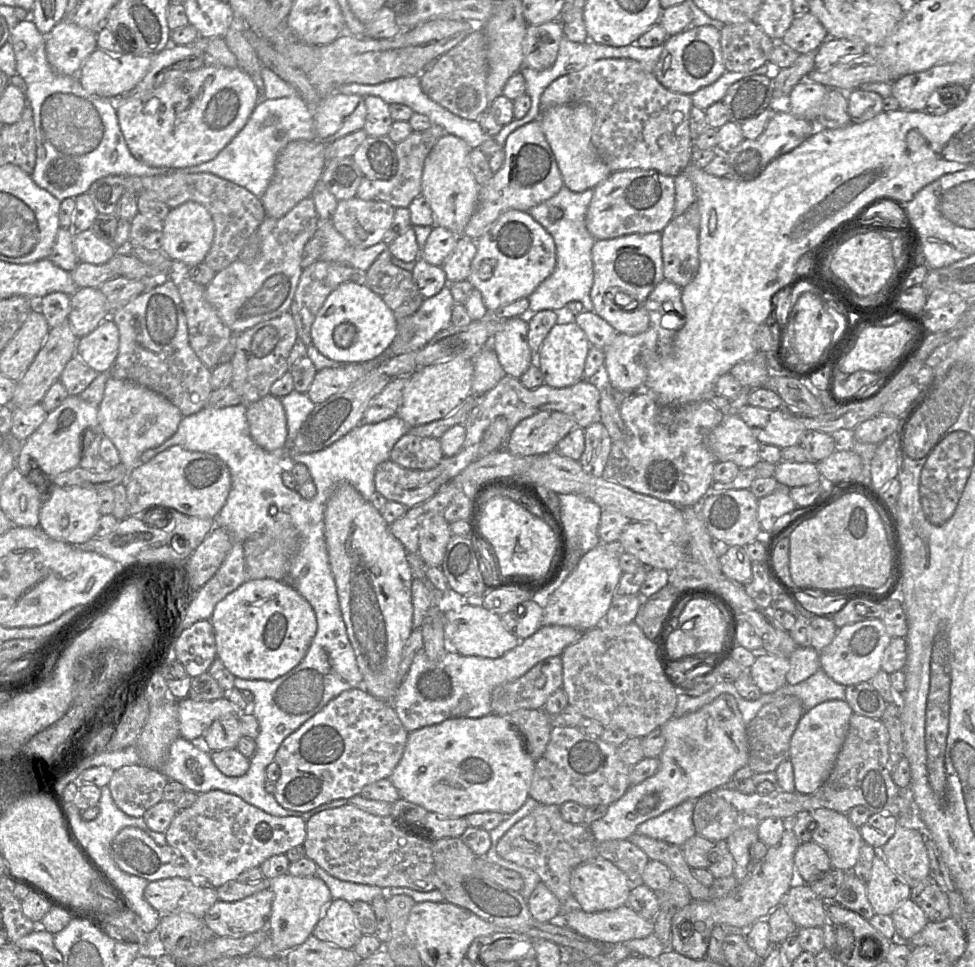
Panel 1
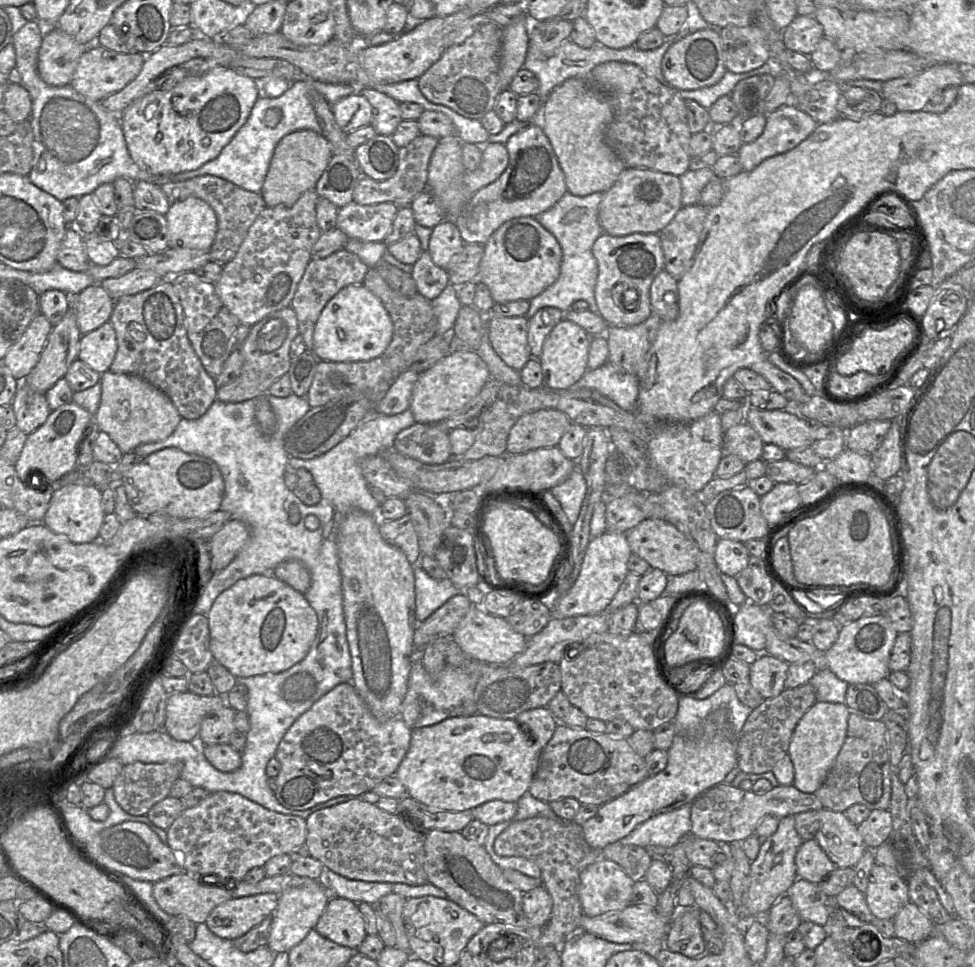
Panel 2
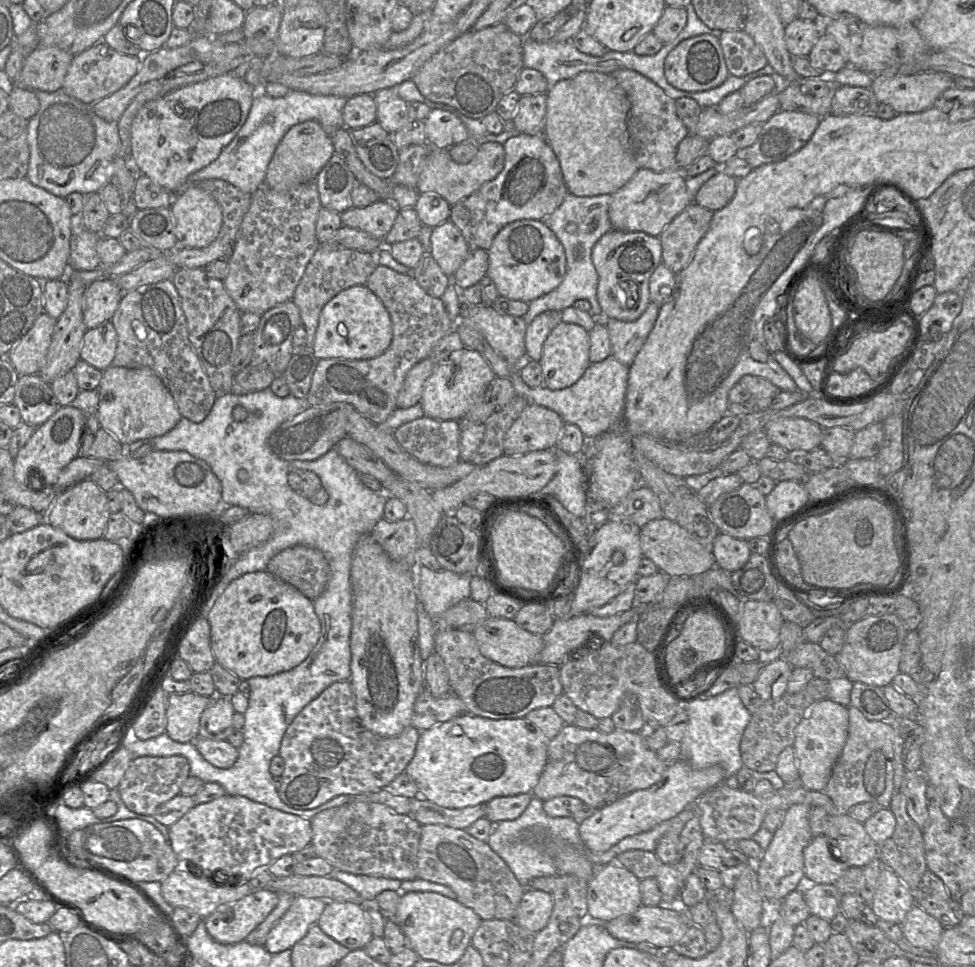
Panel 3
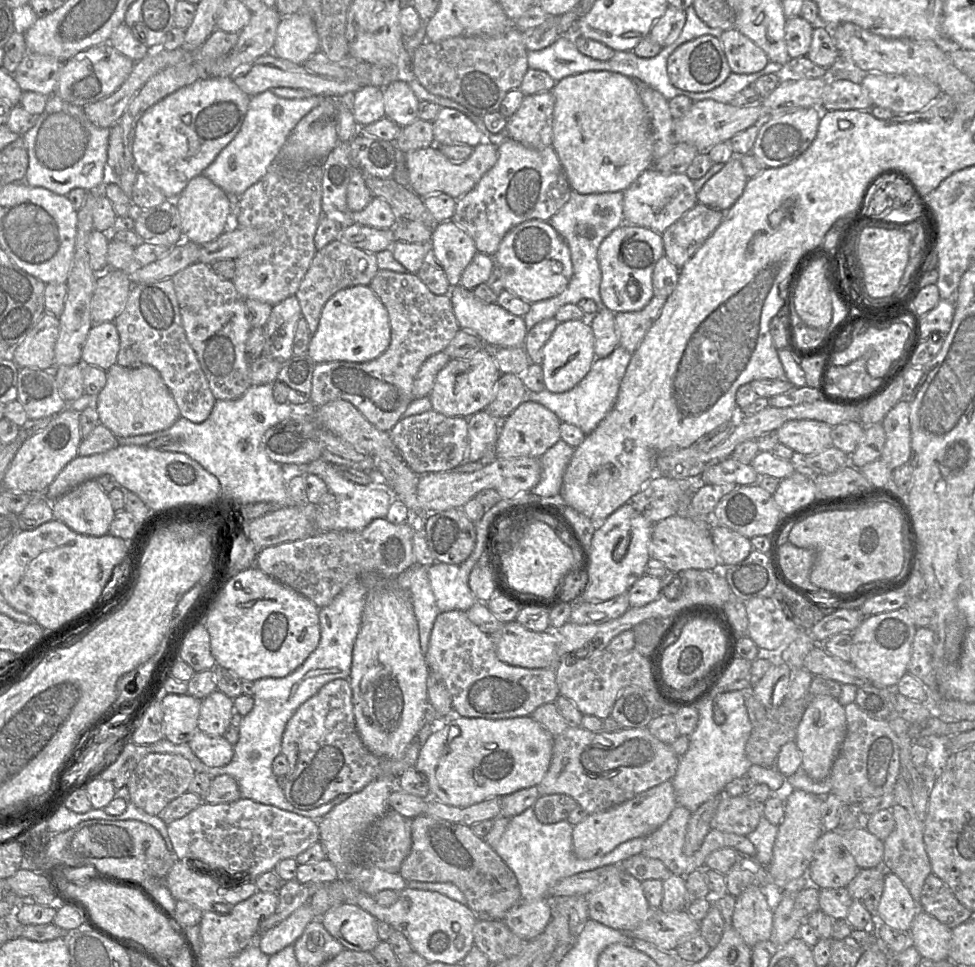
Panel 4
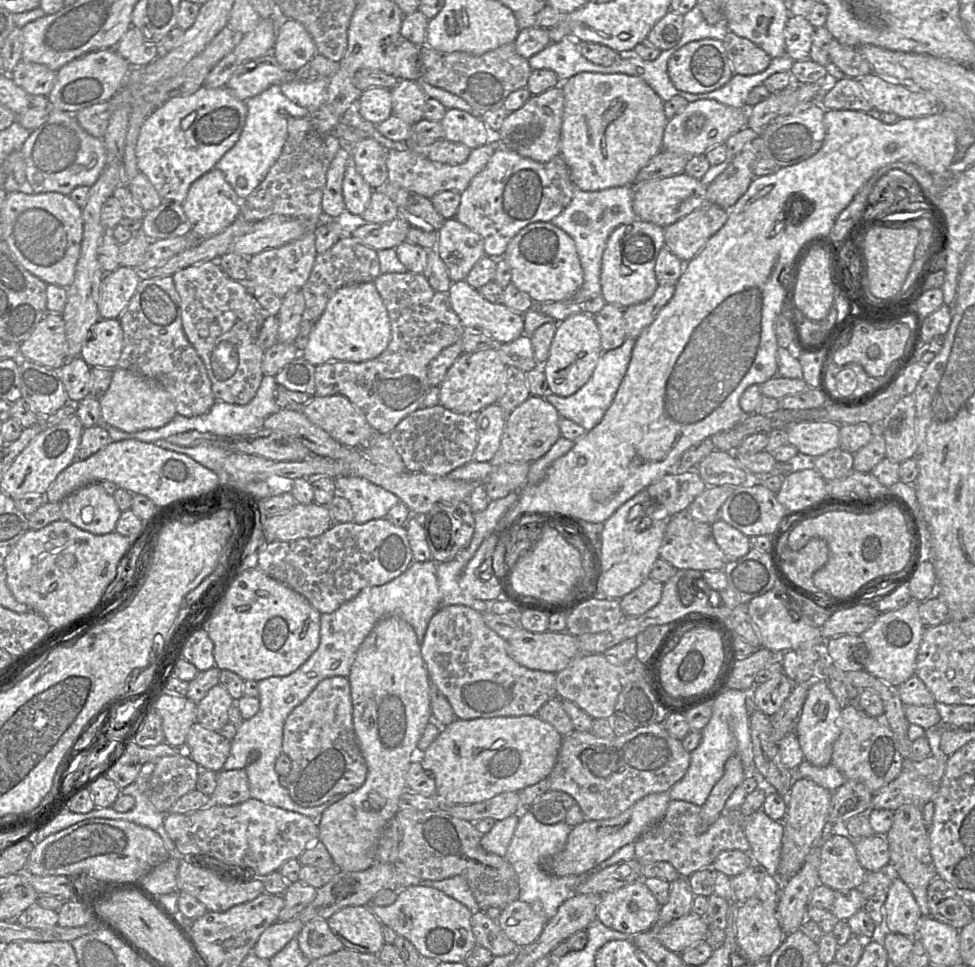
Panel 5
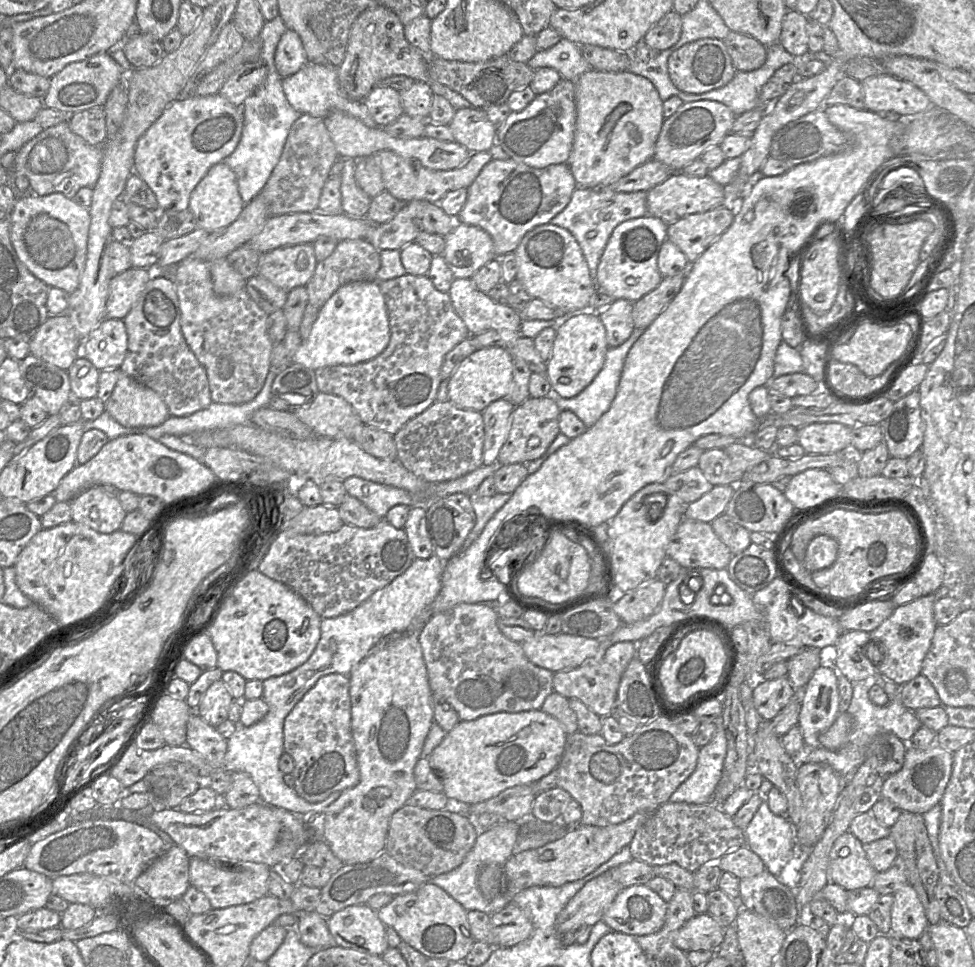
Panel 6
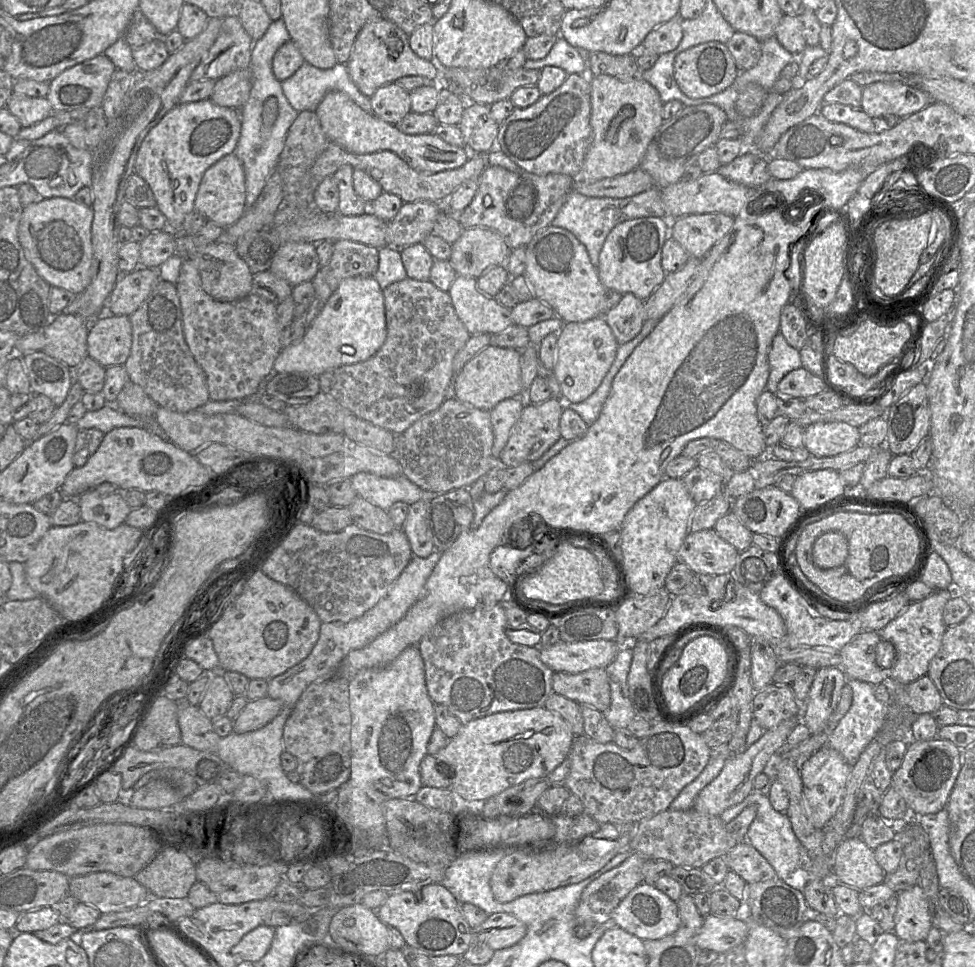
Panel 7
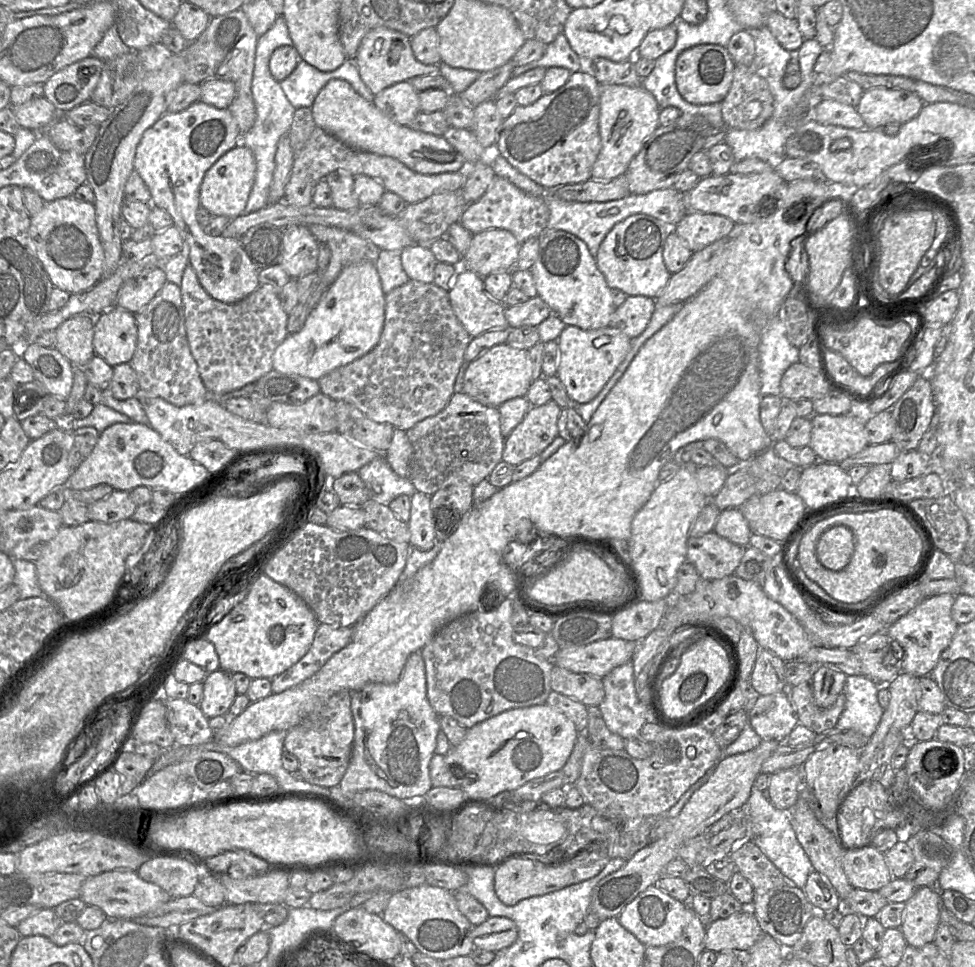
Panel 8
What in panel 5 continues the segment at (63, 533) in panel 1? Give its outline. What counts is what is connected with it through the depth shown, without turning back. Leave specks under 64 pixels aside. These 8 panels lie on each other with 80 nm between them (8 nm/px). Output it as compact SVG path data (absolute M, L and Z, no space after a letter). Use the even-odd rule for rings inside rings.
M100 483L87 484L59 503L62 519L93 534L115 531L121 514L113 495L108 494Z

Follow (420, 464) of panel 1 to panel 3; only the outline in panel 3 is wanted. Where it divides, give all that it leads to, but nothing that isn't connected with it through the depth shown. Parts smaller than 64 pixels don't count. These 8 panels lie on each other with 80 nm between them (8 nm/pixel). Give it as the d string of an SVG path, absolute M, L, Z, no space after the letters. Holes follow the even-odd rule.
M423 416L401 425L393 437L419 462L445 468L461 461L460 432L459 420Z

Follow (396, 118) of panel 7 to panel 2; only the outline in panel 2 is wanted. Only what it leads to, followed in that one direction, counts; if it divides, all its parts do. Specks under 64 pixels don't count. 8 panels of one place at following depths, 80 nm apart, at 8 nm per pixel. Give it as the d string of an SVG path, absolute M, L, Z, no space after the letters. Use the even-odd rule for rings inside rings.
M361 94L347 96L331 106L337 125L345 132L369 126L372 119L372 107Z

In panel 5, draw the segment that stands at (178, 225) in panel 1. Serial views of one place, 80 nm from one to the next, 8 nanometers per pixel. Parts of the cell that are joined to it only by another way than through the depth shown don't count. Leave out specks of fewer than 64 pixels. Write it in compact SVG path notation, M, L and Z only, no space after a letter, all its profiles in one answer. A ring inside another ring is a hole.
M213 168L192 183L182 208L191 224L190 234L209 237L224 231L240 215L241 199L227 182L224 173Z

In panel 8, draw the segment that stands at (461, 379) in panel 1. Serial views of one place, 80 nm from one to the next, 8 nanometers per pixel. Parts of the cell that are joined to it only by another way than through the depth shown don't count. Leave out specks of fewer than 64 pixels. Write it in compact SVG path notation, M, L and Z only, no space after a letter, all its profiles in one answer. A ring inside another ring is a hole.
M501 343L468 364L464 374L463 392L484 405L498 407L509 399L525 397L532 382L528 349Z

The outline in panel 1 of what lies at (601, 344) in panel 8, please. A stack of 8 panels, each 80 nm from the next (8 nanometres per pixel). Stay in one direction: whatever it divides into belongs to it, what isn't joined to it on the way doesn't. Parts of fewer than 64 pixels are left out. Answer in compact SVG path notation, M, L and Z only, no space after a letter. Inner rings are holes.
M563 318L557 322L535 355L535 363L543 374L544 384L553 388L566 388L583 380L585 362L590 347L591 344L585 332L573 318Z

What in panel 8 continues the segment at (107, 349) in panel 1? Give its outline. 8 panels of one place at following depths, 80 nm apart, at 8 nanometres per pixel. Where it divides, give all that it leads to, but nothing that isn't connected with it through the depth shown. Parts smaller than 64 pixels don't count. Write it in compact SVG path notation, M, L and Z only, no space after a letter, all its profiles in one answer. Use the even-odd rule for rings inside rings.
M112 306L94 318L93 349L110 366L129 363L138 339L135 314Z

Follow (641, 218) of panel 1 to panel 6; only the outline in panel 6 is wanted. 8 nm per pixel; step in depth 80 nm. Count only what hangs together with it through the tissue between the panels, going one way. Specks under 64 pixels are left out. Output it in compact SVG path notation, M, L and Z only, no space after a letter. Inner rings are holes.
M673 172L665 181L647 192L648 214L672 224L691 214L703 213L725 205L724 186L716 183L708 175L688 177L682 172Z

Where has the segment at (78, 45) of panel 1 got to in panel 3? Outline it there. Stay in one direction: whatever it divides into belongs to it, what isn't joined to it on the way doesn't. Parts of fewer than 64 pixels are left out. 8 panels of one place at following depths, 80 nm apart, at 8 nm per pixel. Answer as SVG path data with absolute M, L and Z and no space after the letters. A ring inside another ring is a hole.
M37 45L26 55L14 84L32 91L55 92L62 89L74 56L57 47Z

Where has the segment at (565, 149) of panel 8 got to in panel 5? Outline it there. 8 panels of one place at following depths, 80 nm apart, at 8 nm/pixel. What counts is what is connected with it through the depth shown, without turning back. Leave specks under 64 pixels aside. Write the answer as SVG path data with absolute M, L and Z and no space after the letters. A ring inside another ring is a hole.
M559 85L541 94L532 95L518 110L510 112L497 133L502 148L540 163L560 155L561 129L564 113L564 93Z

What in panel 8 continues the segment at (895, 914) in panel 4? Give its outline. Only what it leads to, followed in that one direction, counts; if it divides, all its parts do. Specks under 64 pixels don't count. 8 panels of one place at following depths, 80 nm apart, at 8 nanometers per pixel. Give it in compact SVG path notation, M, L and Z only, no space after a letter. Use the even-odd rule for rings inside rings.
M937 887L917 888L905 902L901 929L906 943L922 947L932 943L940 924L940 891Z

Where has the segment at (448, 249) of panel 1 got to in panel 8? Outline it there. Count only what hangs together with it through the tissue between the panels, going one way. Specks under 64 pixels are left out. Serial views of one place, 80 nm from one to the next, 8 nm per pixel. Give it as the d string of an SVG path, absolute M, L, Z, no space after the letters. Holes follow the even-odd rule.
M491 228L474 234L467 252L462 256L461 267L482 278L502 271L513 271L521 244L508 230Z

